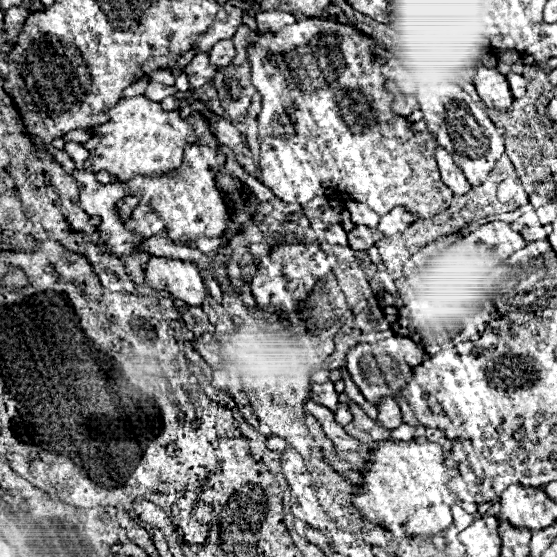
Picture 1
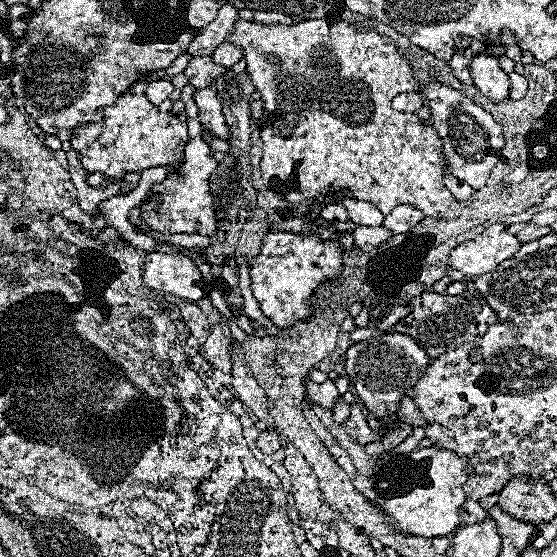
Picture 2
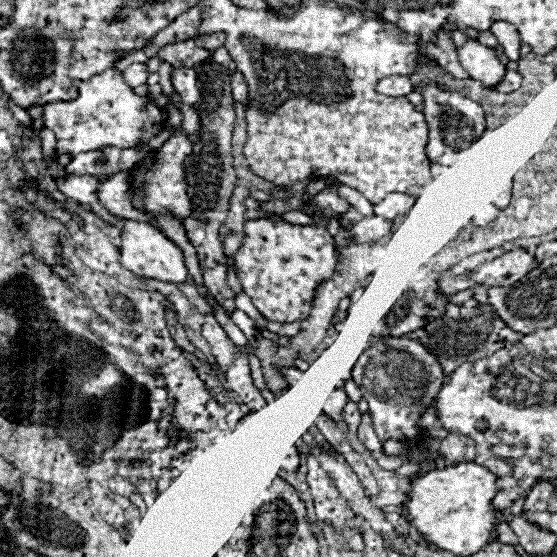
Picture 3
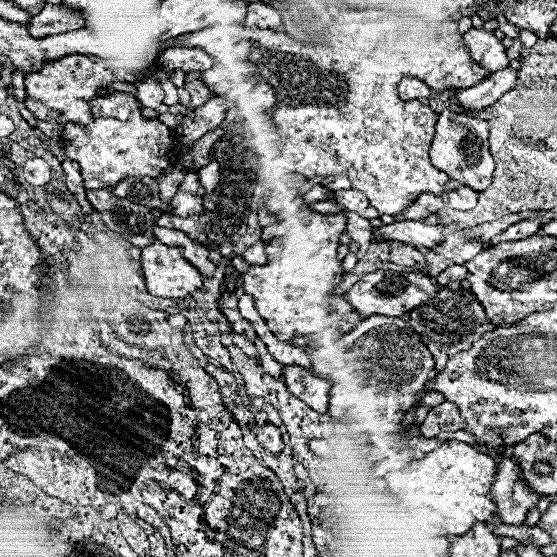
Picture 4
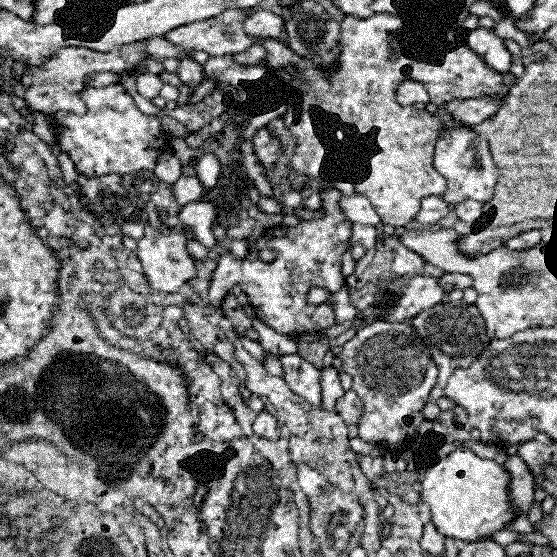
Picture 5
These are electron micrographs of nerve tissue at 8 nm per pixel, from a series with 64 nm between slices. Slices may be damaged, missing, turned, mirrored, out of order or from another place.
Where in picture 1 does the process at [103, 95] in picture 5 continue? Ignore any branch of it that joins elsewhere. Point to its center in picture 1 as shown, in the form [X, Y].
[141, 139]

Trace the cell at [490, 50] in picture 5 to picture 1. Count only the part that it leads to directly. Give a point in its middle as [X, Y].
[492, 87]

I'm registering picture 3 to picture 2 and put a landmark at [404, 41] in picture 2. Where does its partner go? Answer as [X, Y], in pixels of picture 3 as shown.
[386, 26]

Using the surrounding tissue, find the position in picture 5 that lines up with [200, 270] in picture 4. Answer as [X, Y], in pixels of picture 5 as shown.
[197, 263]

